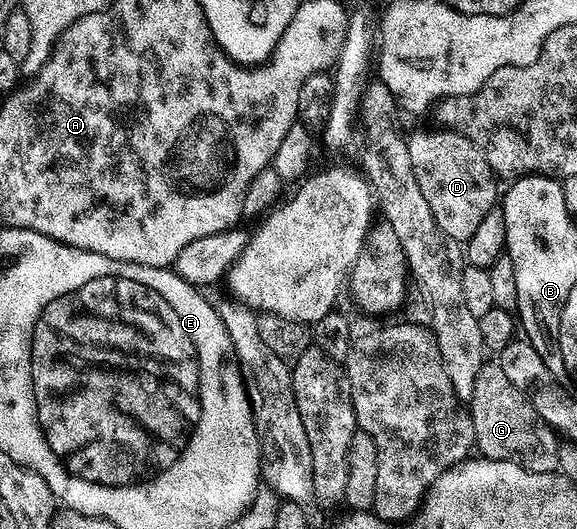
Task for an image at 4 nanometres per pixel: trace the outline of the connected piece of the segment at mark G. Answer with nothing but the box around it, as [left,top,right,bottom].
[469,362,561,472]

